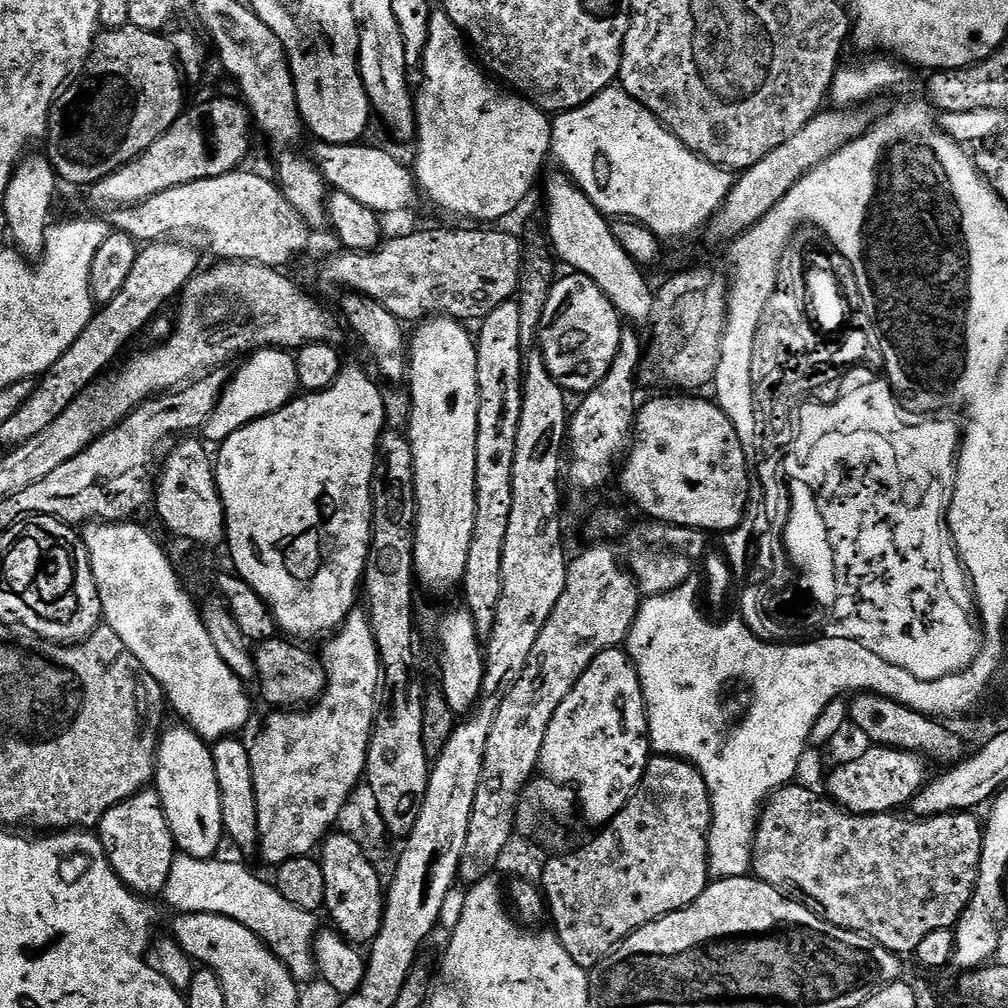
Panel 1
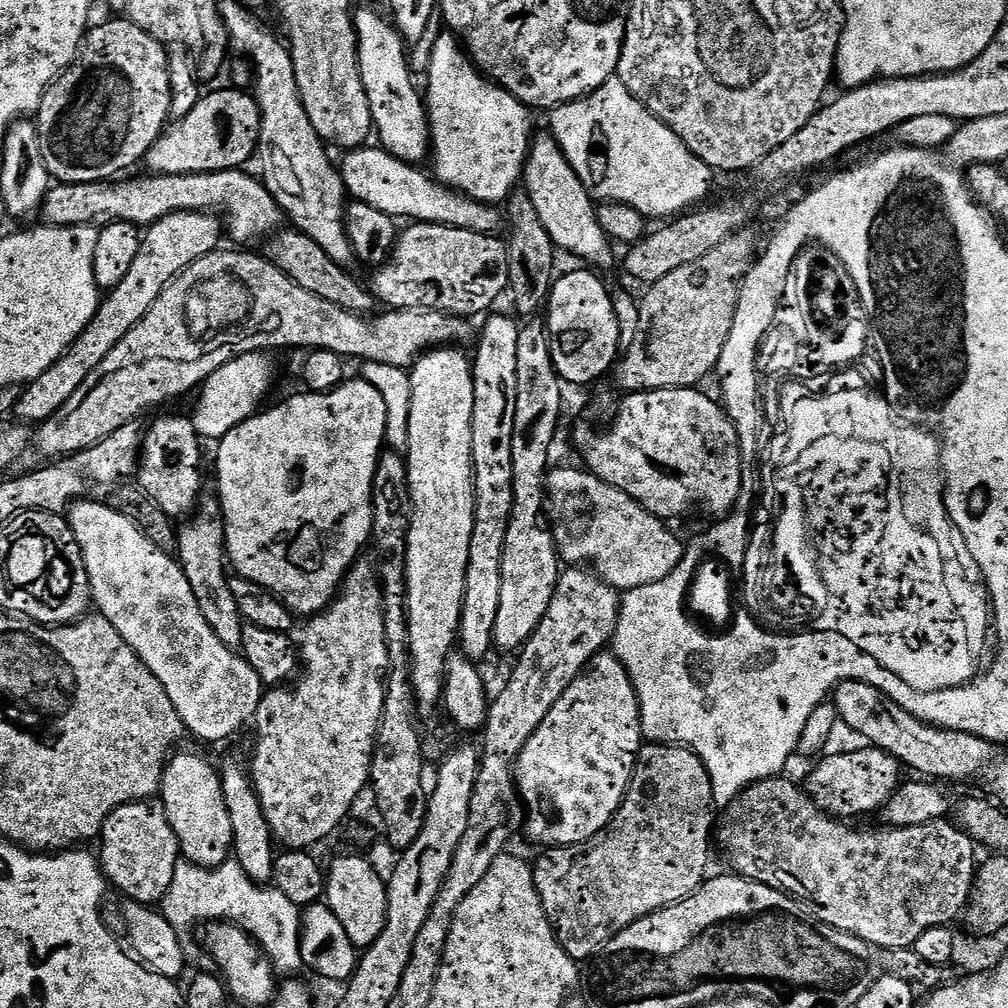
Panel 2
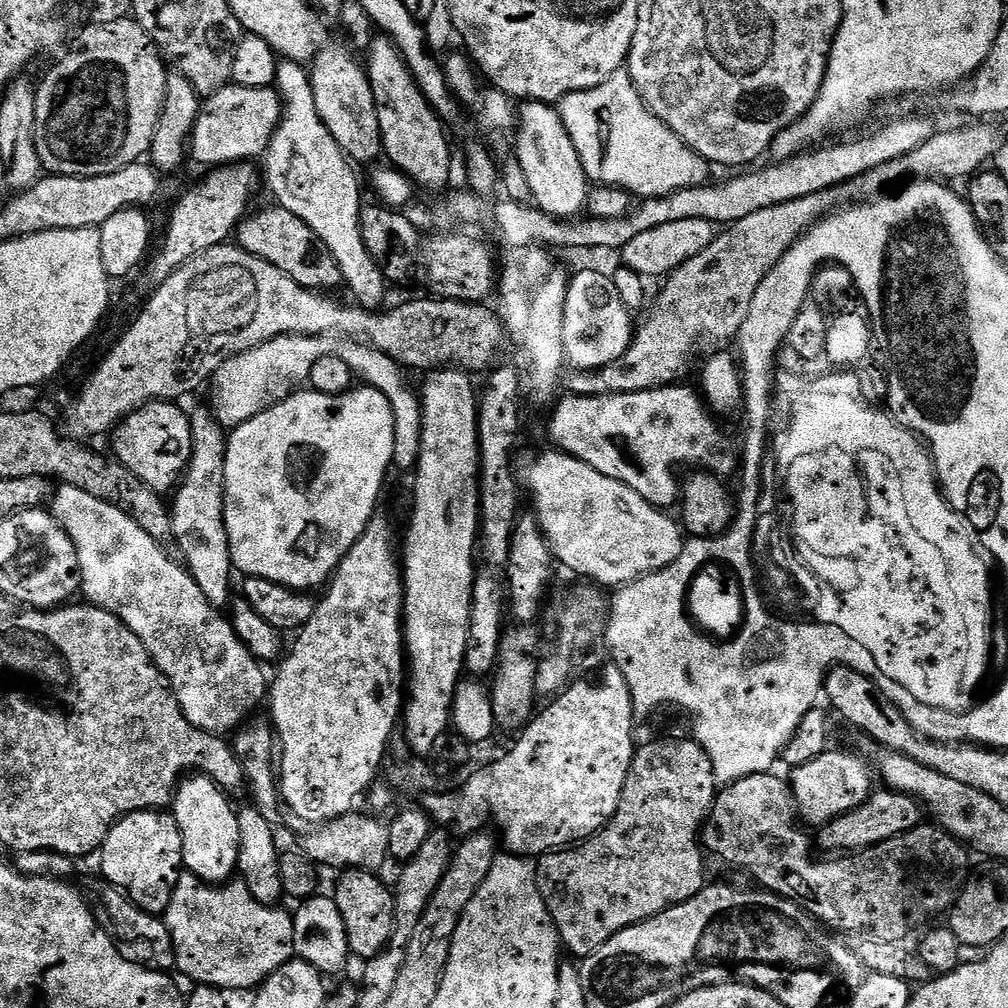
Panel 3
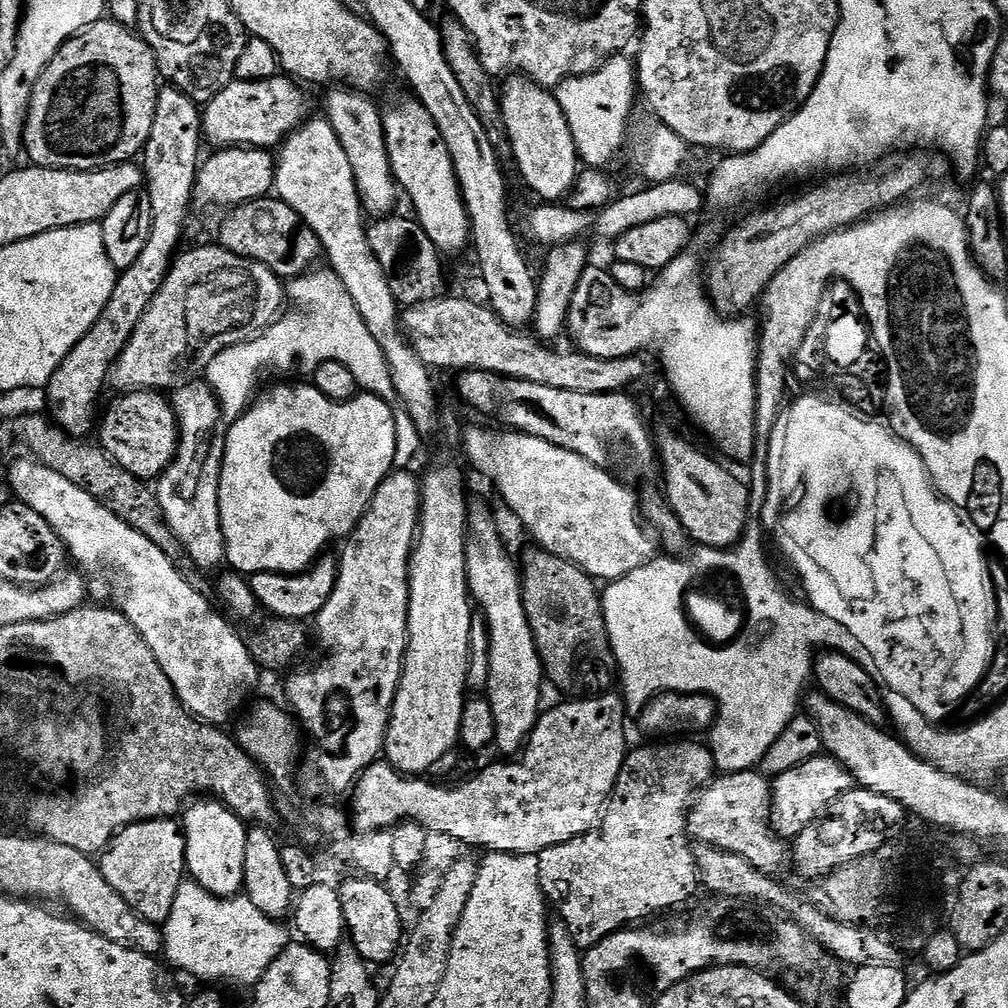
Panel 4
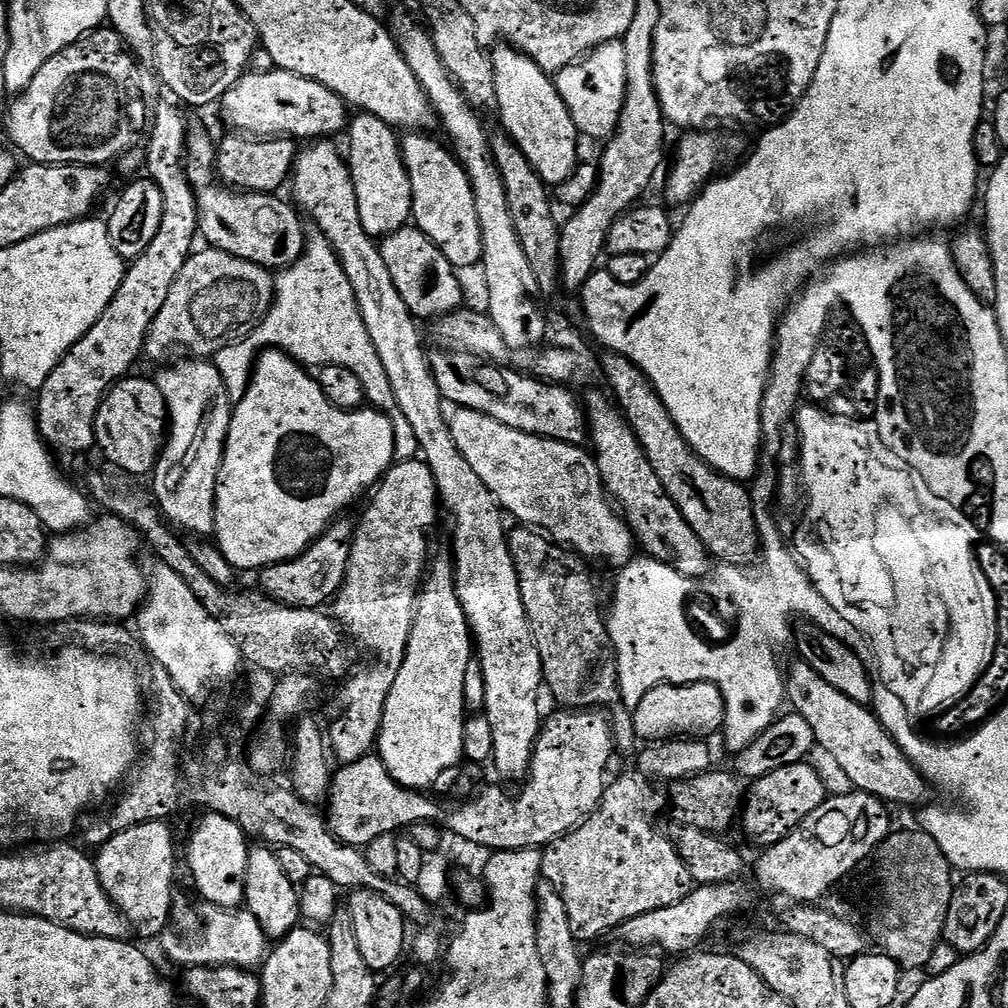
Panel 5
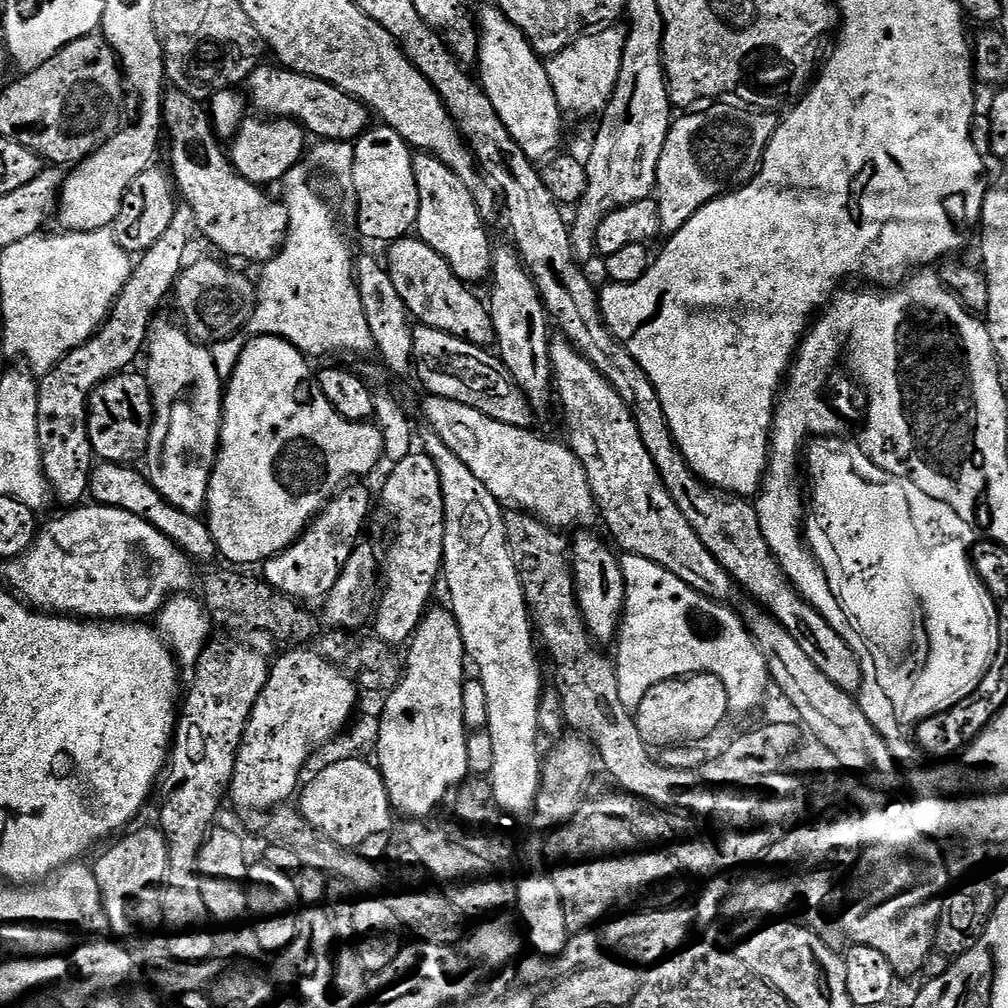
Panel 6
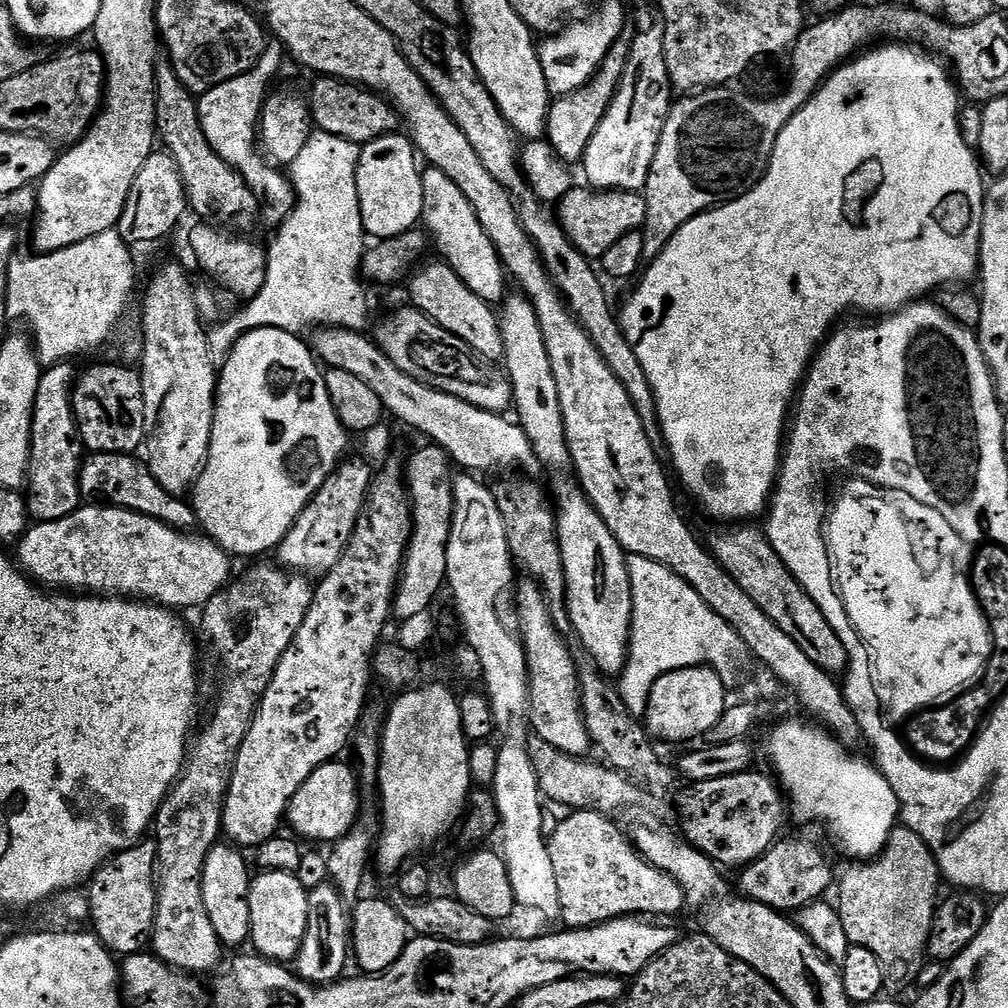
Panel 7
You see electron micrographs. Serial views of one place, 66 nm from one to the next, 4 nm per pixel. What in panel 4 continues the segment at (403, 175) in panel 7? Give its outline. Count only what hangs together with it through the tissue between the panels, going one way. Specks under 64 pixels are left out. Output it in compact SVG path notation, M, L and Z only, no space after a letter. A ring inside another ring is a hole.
M340 86L328 96L324 108L326 119L332 125L334 134L338 134L338 142L342 142L342 150L346 150L346 158L350 158L350 170L354 170L354 178L360 195L360 207L372 218L387 218L393 215L396 204L398 185L396 176L386 150L386 134L381 109L371 95L347 87Z

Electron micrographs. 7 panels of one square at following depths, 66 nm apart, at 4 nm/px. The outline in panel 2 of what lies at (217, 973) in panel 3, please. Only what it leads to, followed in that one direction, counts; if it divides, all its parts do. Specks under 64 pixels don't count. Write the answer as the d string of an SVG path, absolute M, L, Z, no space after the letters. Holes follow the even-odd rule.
M181 859L174 870L174 882L170 882L170 890L166 890L164 895L162 911L166 922L170 922L170 926L181 934L187 934L196 923L199 925L201 922L237 924L256 941L281 977L295 977L299 973L296 971L304 968L300 949L302 910L275 886L254 883L240 864L229 862L210 869Z

